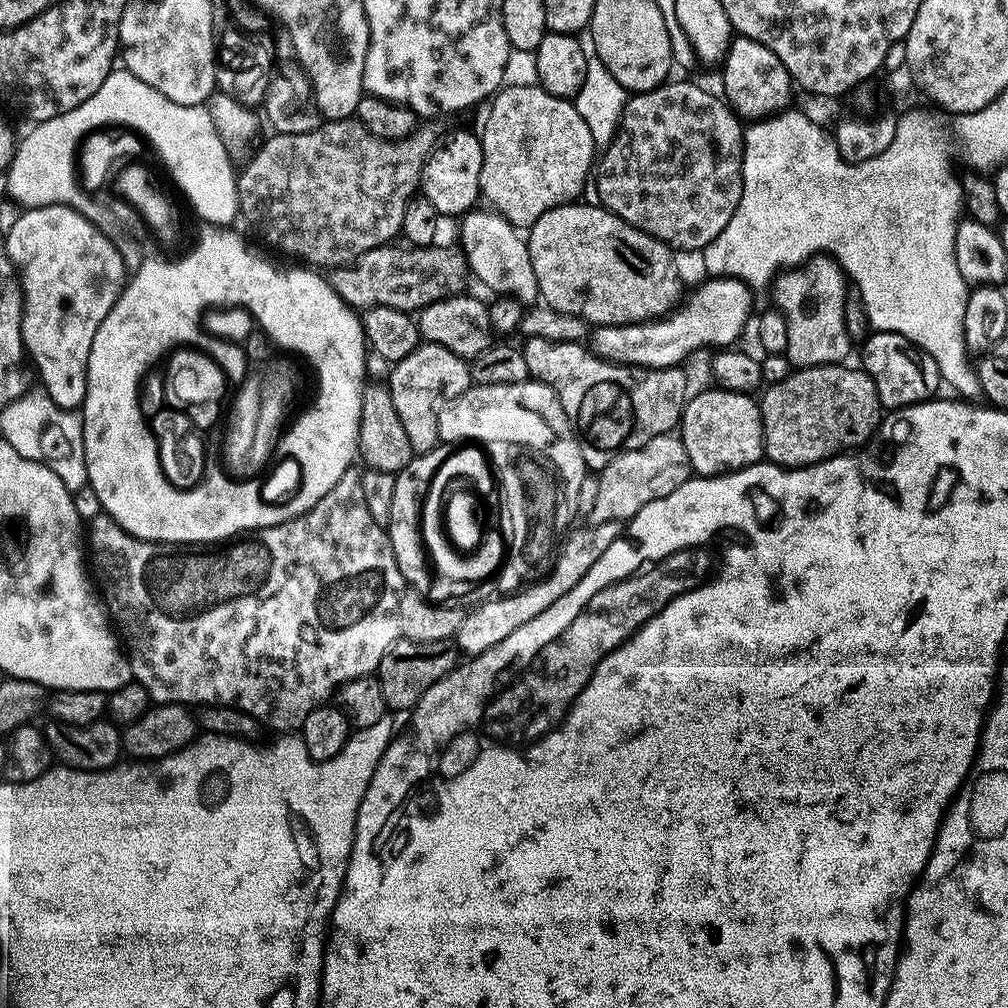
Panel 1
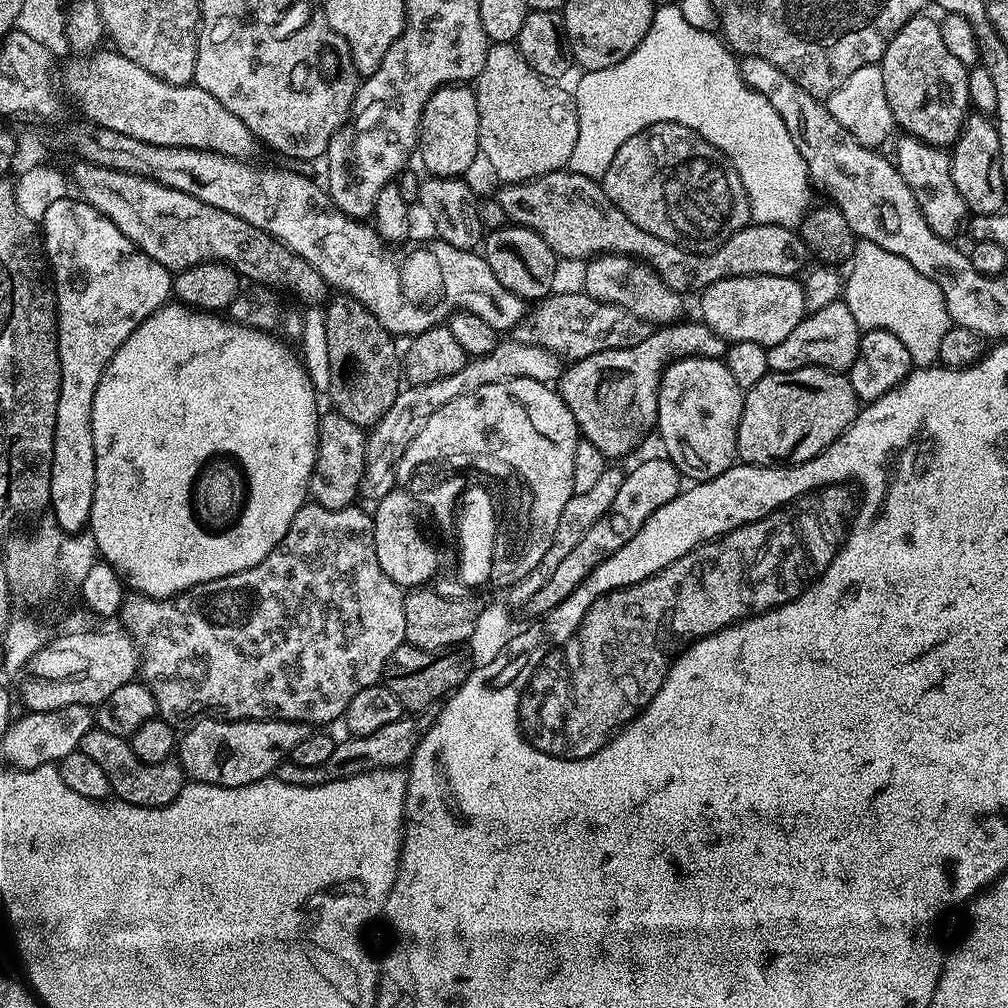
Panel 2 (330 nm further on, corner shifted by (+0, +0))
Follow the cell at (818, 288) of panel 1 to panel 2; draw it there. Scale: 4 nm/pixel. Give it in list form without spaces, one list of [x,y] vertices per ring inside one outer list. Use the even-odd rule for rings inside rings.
[[[843,299],[835,300],[822,310],[808,312],[803,320],[782,338],[782,342],[768,348],[768,367],[773,372],[793,372],[799,368],[830,368],[847,370],[851,368],[858,354],[862,329],[854,322],[847,303]]]

